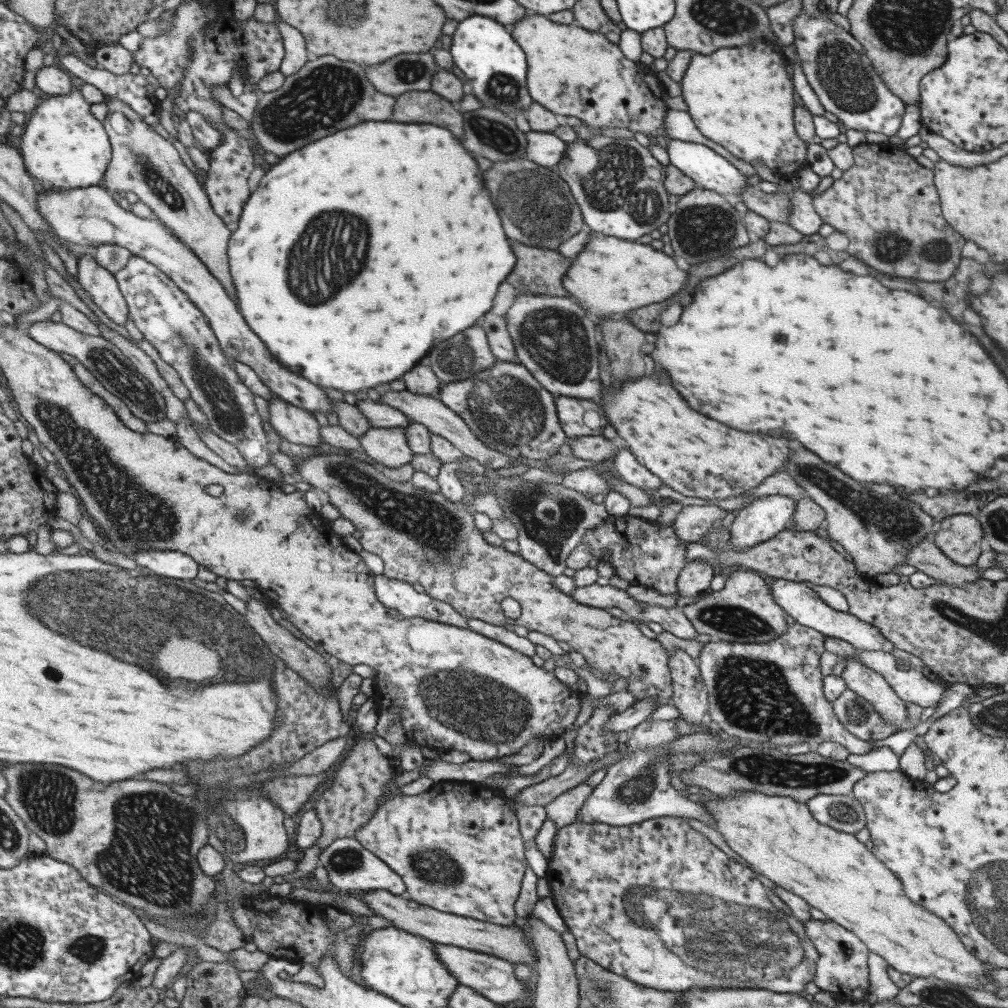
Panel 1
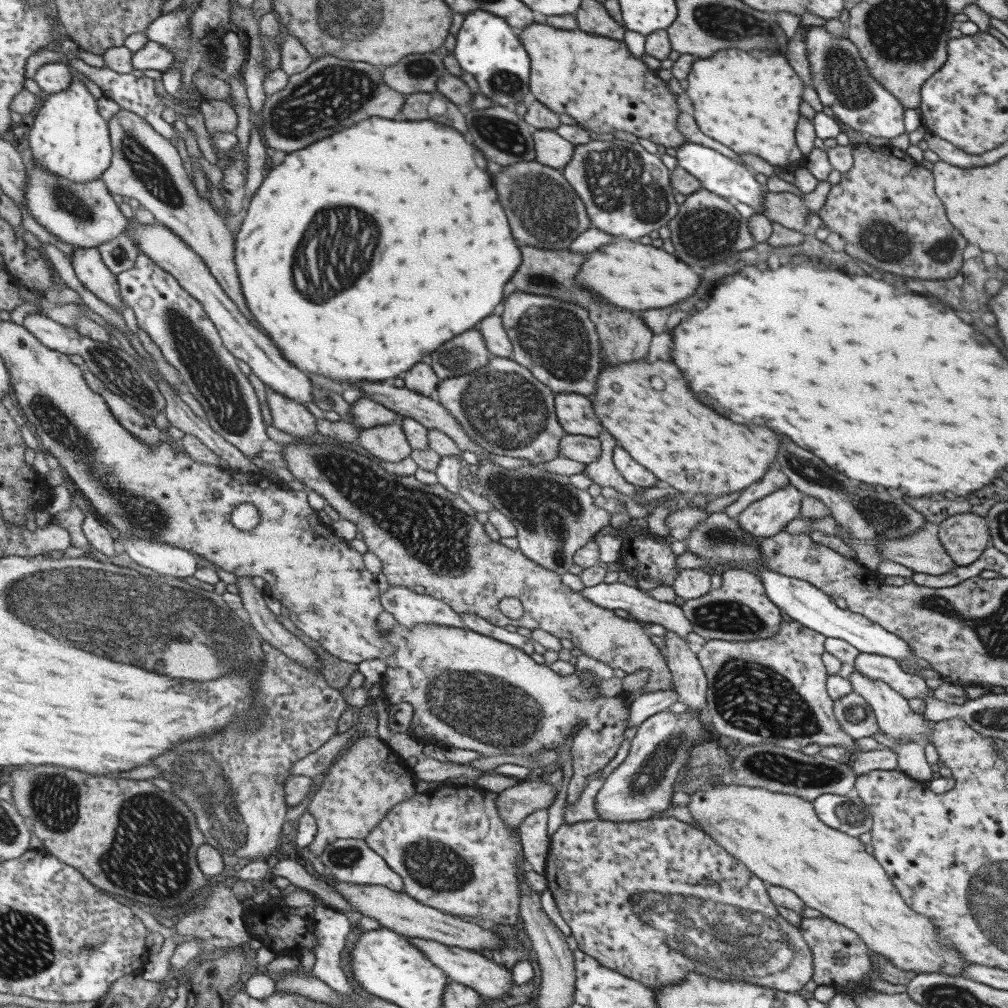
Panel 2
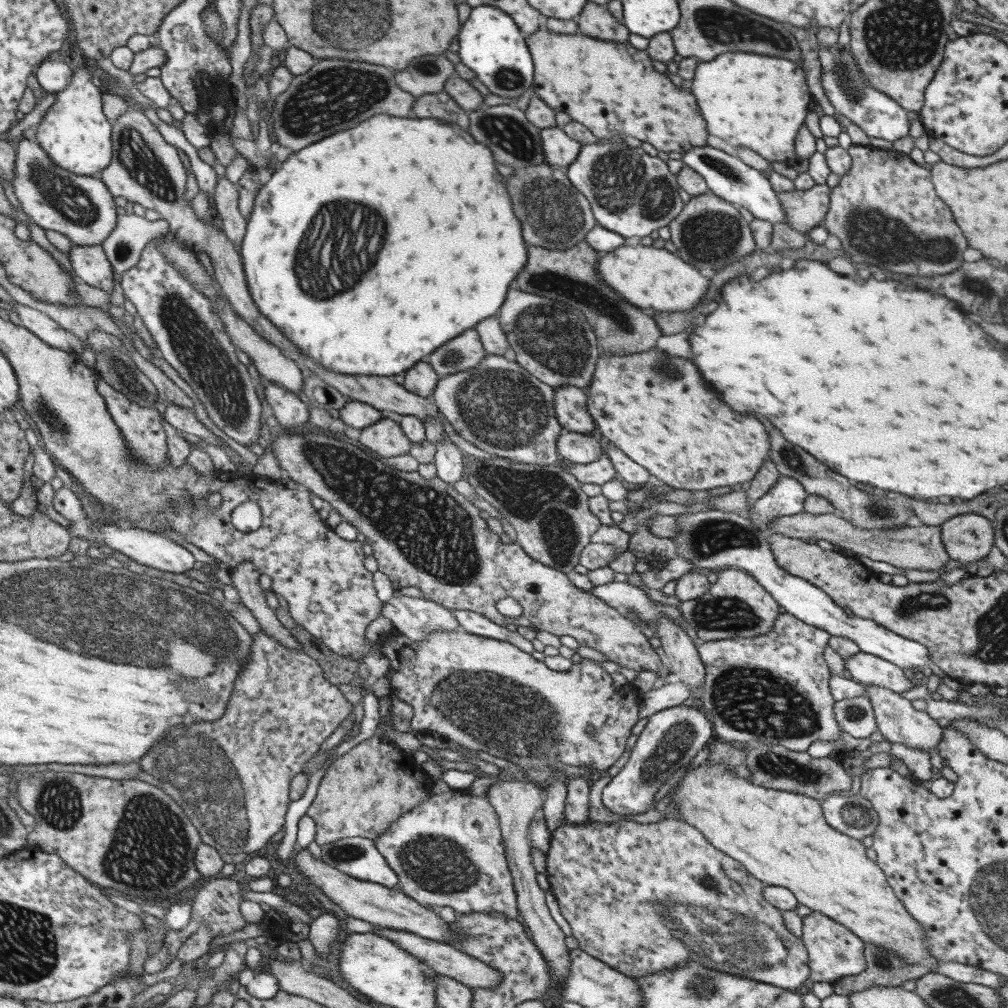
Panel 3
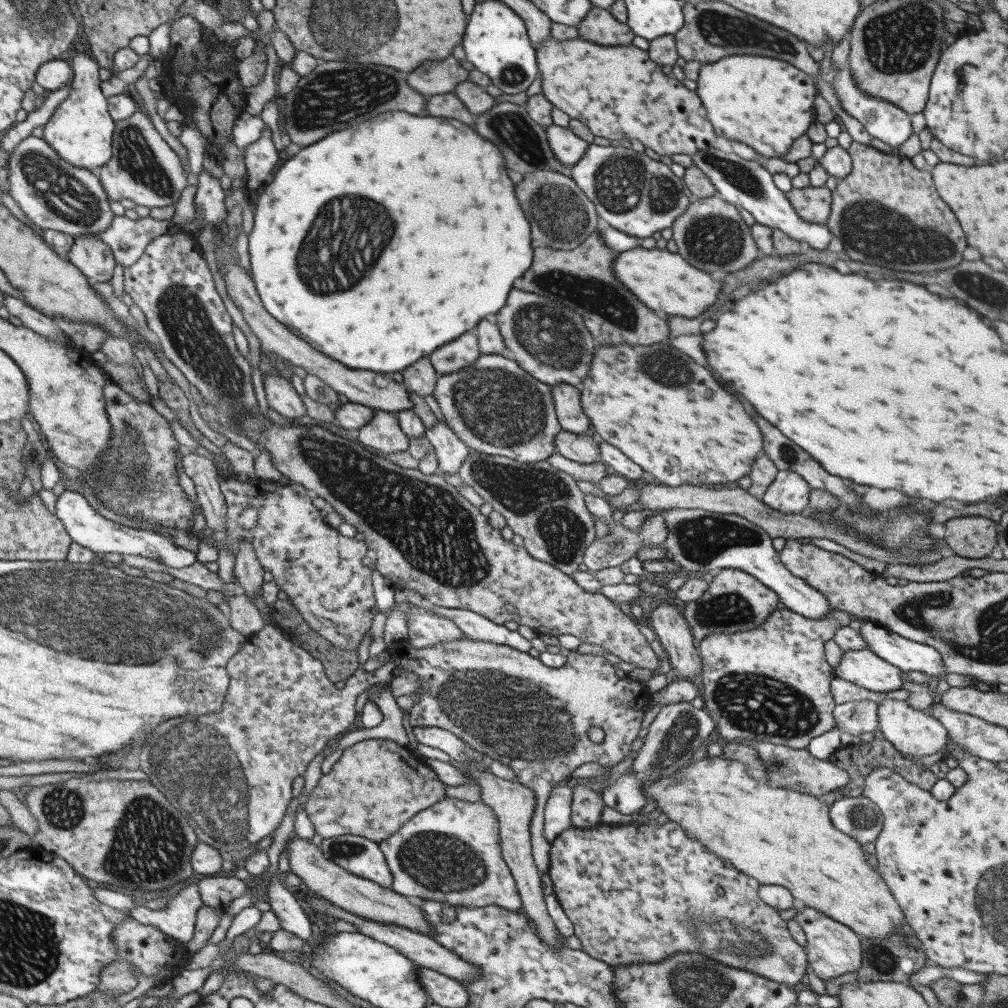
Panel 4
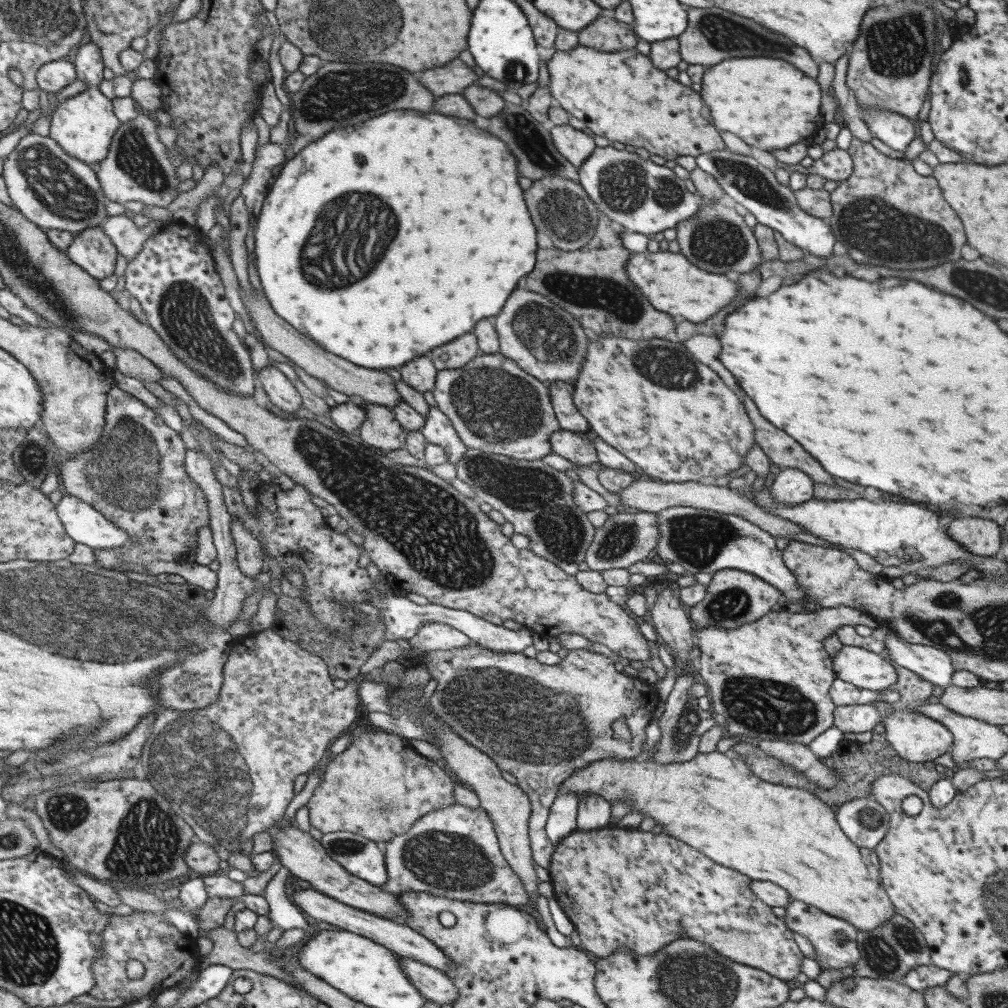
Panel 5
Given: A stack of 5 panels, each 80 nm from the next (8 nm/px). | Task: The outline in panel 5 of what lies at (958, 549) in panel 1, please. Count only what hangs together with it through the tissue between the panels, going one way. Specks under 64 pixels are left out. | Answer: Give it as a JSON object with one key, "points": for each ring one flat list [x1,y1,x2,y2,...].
{"points":[[959,516,945,522,946,533,973,556,991,557,1000,550,1000,525,992,520]]}

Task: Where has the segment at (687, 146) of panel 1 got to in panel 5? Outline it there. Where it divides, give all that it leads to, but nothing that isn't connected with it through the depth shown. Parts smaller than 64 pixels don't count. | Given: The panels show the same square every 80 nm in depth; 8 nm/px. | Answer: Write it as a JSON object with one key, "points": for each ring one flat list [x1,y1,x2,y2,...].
{"points":[[717,149,694,157,694,161,697,168,714,178,723,189,723,194,753,215,757,224,763,224,776,231,785,241,793,243,804,253,821,259,831,256,831,248,836,240,827,221,807,216,797,206,797,199,793,196,792,190,777,182,773,172,757,163,753,157]]}

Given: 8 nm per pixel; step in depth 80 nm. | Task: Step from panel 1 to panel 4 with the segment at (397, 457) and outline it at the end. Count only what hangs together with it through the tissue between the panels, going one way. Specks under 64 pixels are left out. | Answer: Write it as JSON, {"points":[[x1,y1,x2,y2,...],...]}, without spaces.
{"points":[[372,409,371,420,354,433,358,441,375,449,382,456,405,451,407,448,406,433,399,430,397,420,390,412]]}

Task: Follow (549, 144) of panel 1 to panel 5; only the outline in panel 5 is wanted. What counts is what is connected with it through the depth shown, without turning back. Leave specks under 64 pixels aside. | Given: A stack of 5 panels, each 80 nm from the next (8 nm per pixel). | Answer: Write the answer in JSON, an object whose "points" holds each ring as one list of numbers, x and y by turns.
{"points":[[559,125,550,129,555,148,577,169,589,158,596,147,591,135,574,129,571,125]]}

